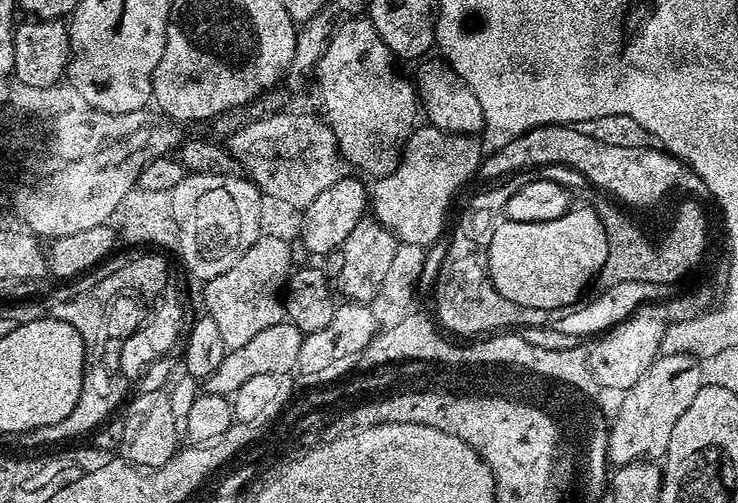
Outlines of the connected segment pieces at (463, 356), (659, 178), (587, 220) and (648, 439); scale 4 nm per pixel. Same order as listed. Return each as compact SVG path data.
M422 313L404 316L397 324L389 323L384 331L388 333L388 356L394 356L398 362L435 362L437 365L462 364L466 359L497 359L516 361L525 367L533 368L537 372L548 373L548 376L558 376L561 379L580 384L588 398L602 392L600 383L590 374L588 353L583 347L572 349L546 350L533 343L526 342L519 334L492 334L487 338L477 339L469 348L459 348L448 340L443 340L441 329L431 319L427 320Z
M543 124L530 129L529 132L521 132L519 136L505 139L505 144L493 156L485 155L481 159L479 175L492 180L488 182L496 182L501 178L508 178L525 170L544 170L549 166L556 166L552 164L561 164L564 170L577 172L579 176L584 177L591 187L593 184L596 190L601 193L607 194L612 188L622 188L622 199L619 200L619 203L624 206L633 204L636 208L654 207L663 196L670 195L675 188L681 188L684 194L691 194L696 198L708 196L702 178L698 178L698 174L691 172L678 157L672 156L669 152L656 146L652 146L653 148L639 148L636 144L611 144L608 140L599 140L598 137L583 132L584 130L583 127L570 124Z
M589 209L568 220L556 220L556 224L508 224L496 232L496 244L492 244L496 281L520 304L564 304L576 296L576 288L588 280L588 272L605 262L606 230L596 224Z
M660 354L650 370L634 382L619 397L620 409L612 420L612 429L606 432L607 459L613 465L632 464L635 460L663 457L668 450L670 434L674 434L674 422L682 418L686 406L694 402L694 394L702 387L699 378L700 360L686 354L666 356Z

